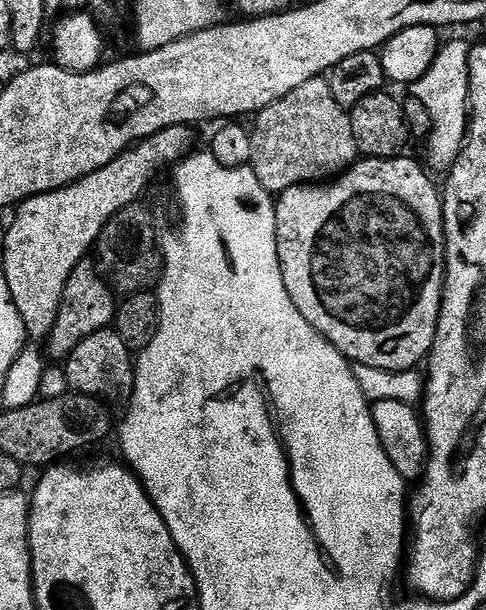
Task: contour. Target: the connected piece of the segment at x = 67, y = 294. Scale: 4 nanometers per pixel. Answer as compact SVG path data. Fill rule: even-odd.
M89 262L78 264L69 275L56 322L53 323L52 332L45 339L47 352L55 359L52 361L59 362L70 356L73 349L81 346L85 338L89 338L89 334L97 334L103 328L111 328L115 319L116 307L116 297L107 281L103 279L98 267Z

